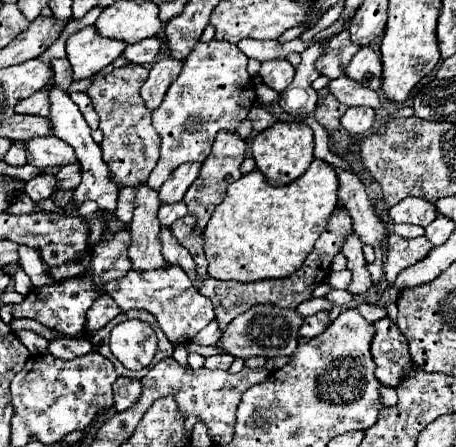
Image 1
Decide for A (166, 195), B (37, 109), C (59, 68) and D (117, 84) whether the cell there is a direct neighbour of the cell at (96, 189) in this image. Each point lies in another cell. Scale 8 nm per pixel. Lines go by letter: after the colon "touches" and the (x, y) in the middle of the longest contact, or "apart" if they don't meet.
A: apart
B: touches (49, 101)
C: touches (59, 87)
D: touches (108, 167)

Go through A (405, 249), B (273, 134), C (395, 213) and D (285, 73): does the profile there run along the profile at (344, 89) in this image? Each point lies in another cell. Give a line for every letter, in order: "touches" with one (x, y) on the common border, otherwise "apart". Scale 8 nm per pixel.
A: apart
B: apart
C: apart
D: apart

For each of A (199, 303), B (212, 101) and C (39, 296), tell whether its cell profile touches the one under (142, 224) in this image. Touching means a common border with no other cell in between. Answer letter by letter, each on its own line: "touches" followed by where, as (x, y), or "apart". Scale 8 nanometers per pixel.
A: touches (149, 270)
B: touches (150, 187)
C: touches (127, 248)

